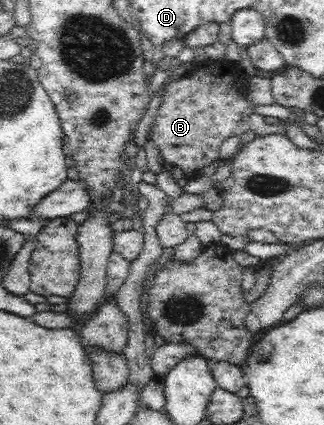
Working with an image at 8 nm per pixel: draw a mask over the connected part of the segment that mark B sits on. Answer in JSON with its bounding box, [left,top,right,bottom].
[148,59,255,180]

